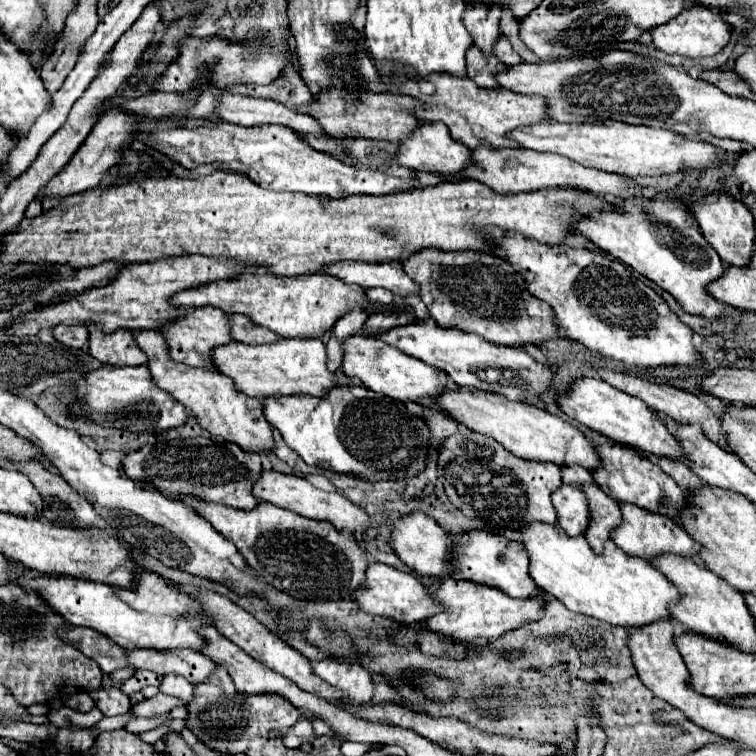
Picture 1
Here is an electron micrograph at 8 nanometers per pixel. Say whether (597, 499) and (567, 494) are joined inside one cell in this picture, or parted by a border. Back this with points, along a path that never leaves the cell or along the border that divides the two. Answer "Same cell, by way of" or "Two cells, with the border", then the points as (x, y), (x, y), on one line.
Two cells, with the border (577, 485), (584, 492), (586, 501), (588, 502), (589, 521), (588, 528), (586, 529), (586, 532), (584, 534)

